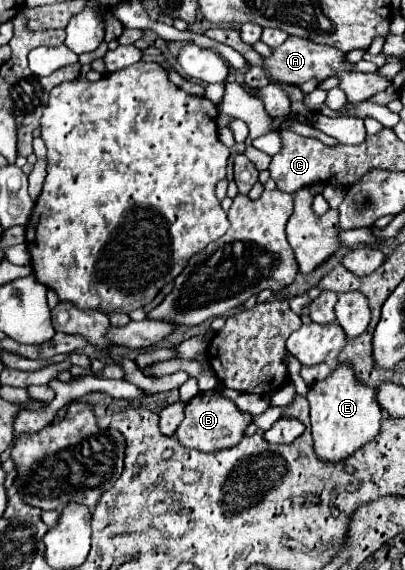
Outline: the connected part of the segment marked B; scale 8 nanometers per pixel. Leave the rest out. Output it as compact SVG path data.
M202 391L198 393L190 403L184 407L184 421L178 427L178 441L184 447L194 447L198 451L218 451L224 447L236 445L244 437L244 429L252 423L252 415L240 413L236 405L228 399L224 399L218 391Z

